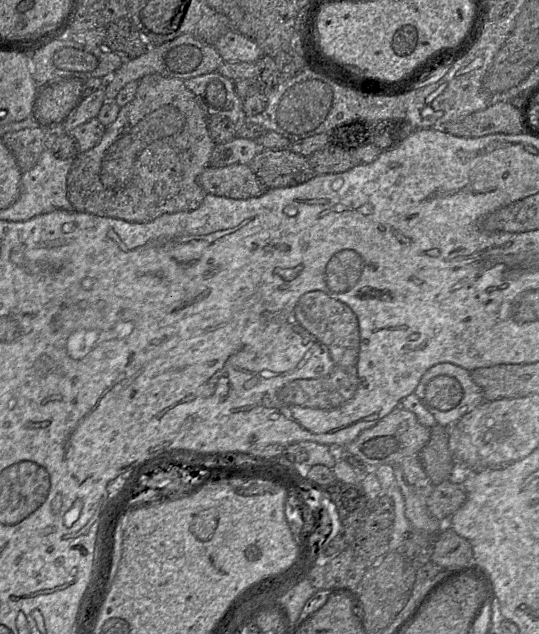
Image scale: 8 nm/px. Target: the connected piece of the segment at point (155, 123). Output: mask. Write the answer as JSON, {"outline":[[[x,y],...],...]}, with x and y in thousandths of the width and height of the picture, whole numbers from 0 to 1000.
{"outline":[[[297,117],[271,118],[258,126],[247,158],[223,170],[217,186],[197,200],[184,226],[160,240],[145,241],[137,249],[122,284],[124,312],[141,334],[165,336],[187,342],[208,342],[236,350],[275,350],[302,338],[362,331],[373,323],[382,309],[380,300],[369,289],[369,276],[388,262],[399,229],[401,226],[391,218],[386,203],[386,183],[365,158],[364,150],[343,136],[341,126],[306,121]]]}

